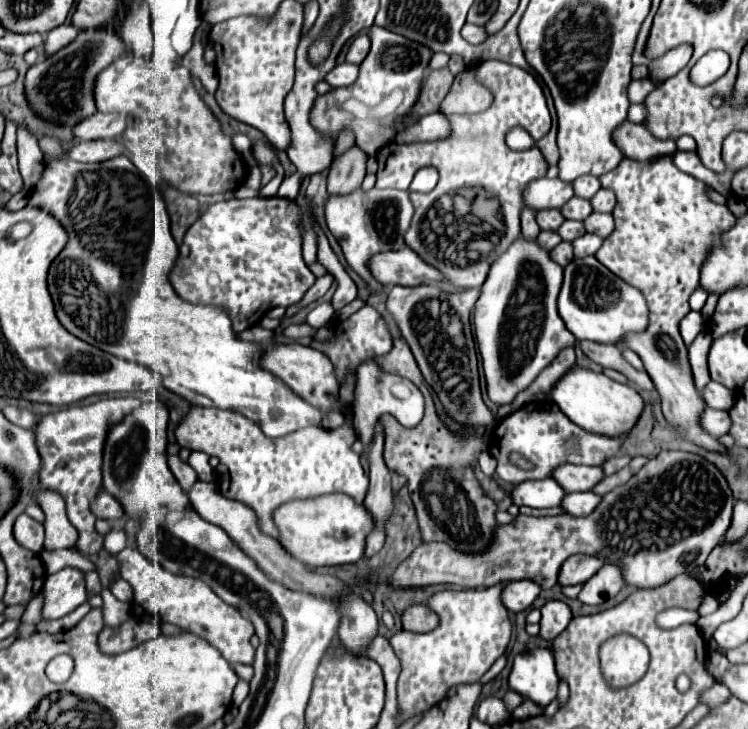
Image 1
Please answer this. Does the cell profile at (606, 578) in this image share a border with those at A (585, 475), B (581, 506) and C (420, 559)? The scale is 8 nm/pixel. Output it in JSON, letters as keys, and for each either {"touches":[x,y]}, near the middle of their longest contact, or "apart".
{"A":"apart","B":"apart","C":{"touches":[621,570]}}

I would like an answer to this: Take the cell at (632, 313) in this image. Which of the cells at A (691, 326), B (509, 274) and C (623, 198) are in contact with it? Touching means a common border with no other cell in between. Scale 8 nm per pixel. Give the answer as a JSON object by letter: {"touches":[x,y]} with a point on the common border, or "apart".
{"A":"apart","B":{"touches":[558,311]},"C":{"touches":[633,287]}}

